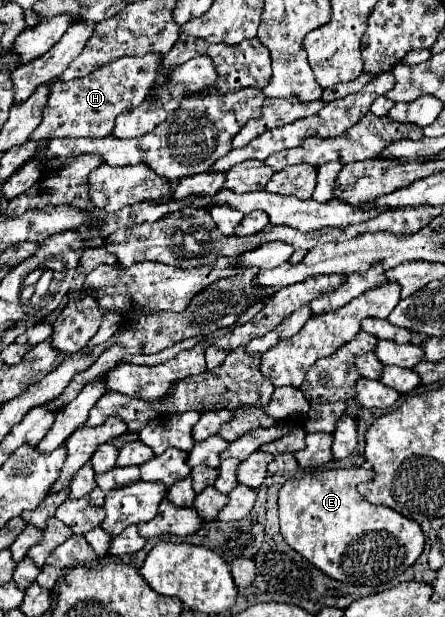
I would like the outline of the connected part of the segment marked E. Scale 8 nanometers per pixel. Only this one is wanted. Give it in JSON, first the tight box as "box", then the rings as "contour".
{"box":[279,465,425,585],"contour":[[[361,465],[357,469],[333,469],[333,471],[313,471],[301,479],[289,479],[279,491],[279,525],[281,535],[289,547],[301,553],[309,563],[321,569],[325,575],[349,583],[349,585],[381,585],[403,571],[407,571],[425,547],[425,535],[419,523],[387,509],[383,505],[371,505],[357,493],[361,481],[371,481],[373,469]]]}

